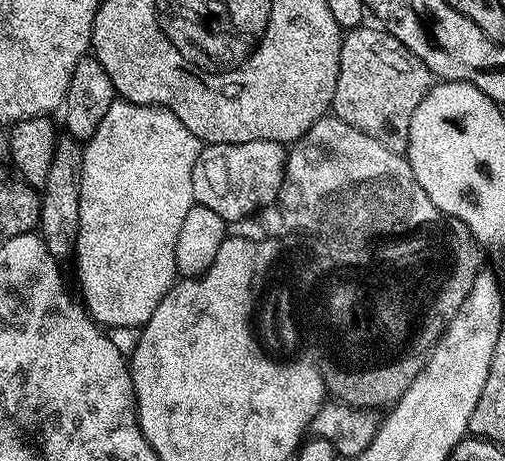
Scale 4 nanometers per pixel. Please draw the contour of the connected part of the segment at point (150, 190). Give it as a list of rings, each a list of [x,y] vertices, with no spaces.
[[[117,99],[101,127],[86,142],[81,175],[79,234],[75,240],[75,273],[79,276],[82,304],[96,325],[111,329],[138,330],[157,311],[163,296],[177,281],[175,244],[181,223],[195,204],[193,167],[199,158],[201,142],[167,109],[135,105]]]

